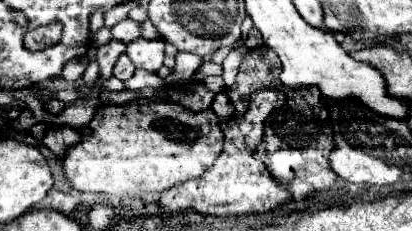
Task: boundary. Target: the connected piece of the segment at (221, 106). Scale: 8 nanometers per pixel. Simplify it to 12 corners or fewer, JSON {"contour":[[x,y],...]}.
{"contour":[[225,92],[215,94],[211,108],[223,120],[235,114]]}

